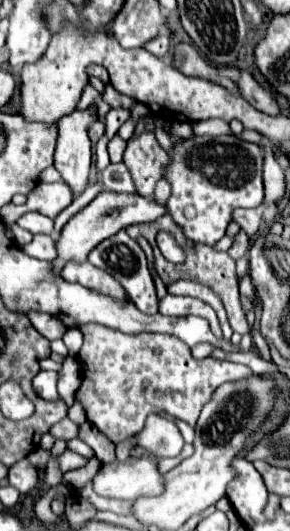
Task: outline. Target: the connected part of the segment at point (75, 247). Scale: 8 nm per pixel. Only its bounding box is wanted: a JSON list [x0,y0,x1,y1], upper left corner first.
[53,192,167,272]

